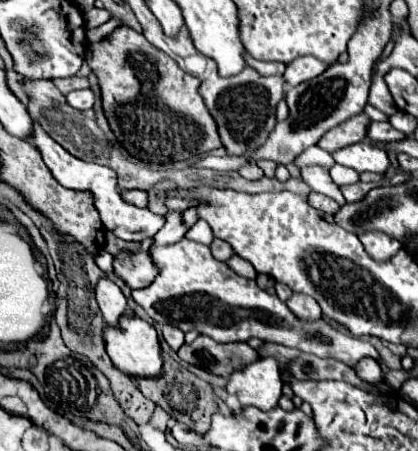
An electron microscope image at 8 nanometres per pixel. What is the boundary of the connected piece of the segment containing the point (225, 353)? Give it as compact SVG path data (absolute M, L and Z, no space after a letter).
M198 336L192 344L184 344L178 350L178 356L192 366L224 378L234 374L234 370L242 370L246 368L246 364L252 364L260 358L260 354L246 342L218 344L208 336Z

